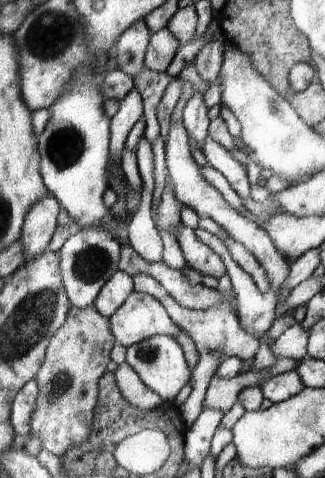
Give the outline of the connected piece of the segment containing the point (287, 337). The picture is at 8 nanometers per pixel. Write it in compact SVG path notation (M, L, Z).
M295 323L294 326L285 329L278 339L271 343L270 350L275 359L288 358L301 360L308 356L307 341L309 330Z

